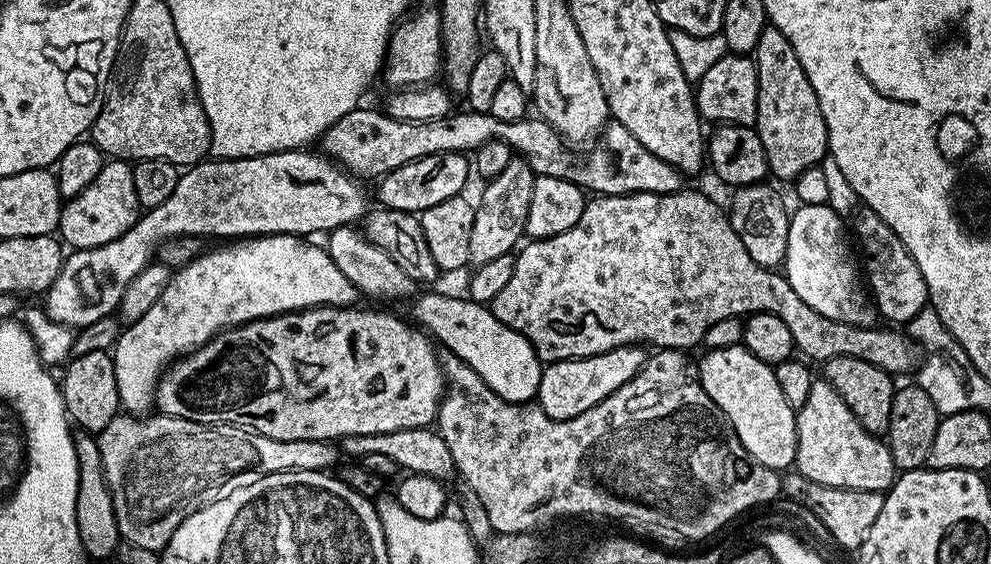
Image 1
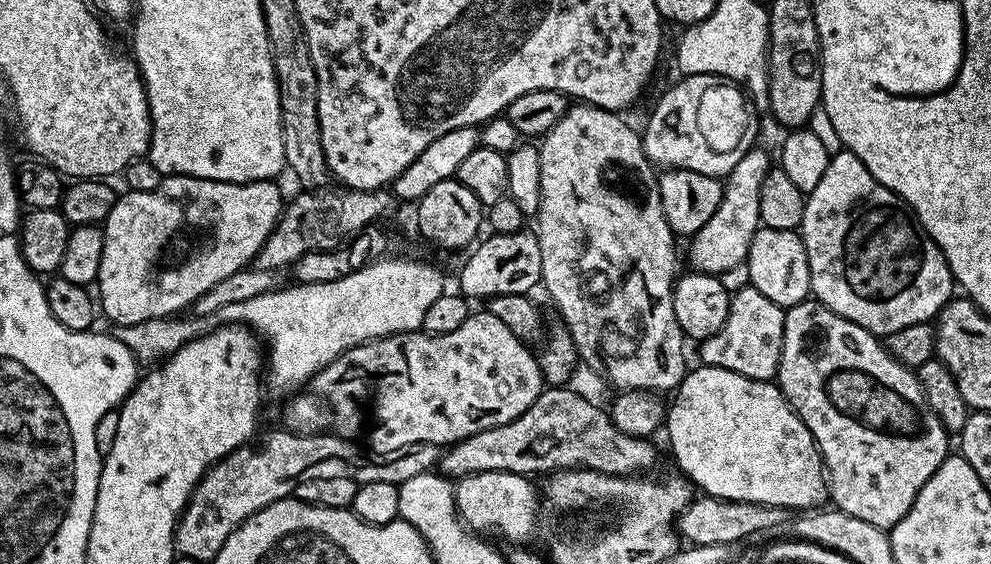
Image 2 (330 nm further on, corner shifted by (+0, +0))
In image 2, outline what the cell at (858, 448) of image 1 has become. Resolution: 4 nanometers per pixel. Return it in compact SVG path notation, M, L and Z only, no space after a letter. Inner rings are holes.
M809 298L800 304L795 304L793 308L787 309L784 313L784 345L780 351L780 368L776 371L775 379L778 381L781 394L788 399L788 405L800 415L800 421L810 430L816 449L820 451L831 503L854 518L862 518L862 522L870 522L870 526L891 530L910 510L914 498L918 498L918 490L926 486L930 474L934 474L934 470L938 470L938 466L942 466L942 462L950 454L950 448L948 448L950 433L944 429L942 422L934 414L934 410L930 410L915 371L900 363L895 356L891 356L883 343L871 332L834 314L825 304Z

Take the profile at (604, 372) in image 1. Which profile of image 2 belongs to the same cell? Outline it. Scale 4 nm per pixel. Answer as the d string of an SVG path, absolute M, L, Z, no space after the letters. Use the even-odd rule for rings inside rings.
M754 146L742 158L738 158L738 166L730 170L723 181L724 193L722 202L718 202L718 210L702 230L691 237L688 248L688 260L693 269L709 274L727 274L731 268L745 263L750 250L750 242L756 229L761 227L758 210L758 194L762 188L762 178L766 178L770 161L760 146Z

